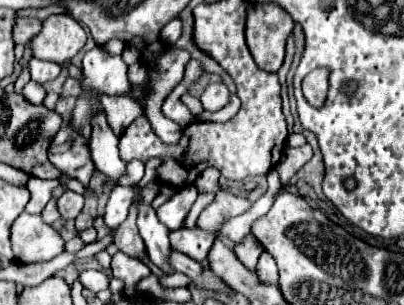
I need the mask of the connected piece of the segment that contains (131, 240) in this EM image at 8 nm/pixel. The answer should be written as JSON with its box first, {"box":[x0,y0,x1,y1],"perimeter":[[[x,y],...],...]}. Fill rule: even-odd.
{"box":[114,204,164,276],"perimeter":[[[132,204],[128,218],[114,230],[114,244],[116,244],[124,254],[142,260],[142,262],[152,270],[152,274],[164,276],[164,272],[160,272],[158,266],[150,264],[150,260],[148,260],[148,256],[146,256],[146,246],[144,246],[144,240],[142,240],[140,234],[138,234],[136,218],[138,218],[138,206]]]}

